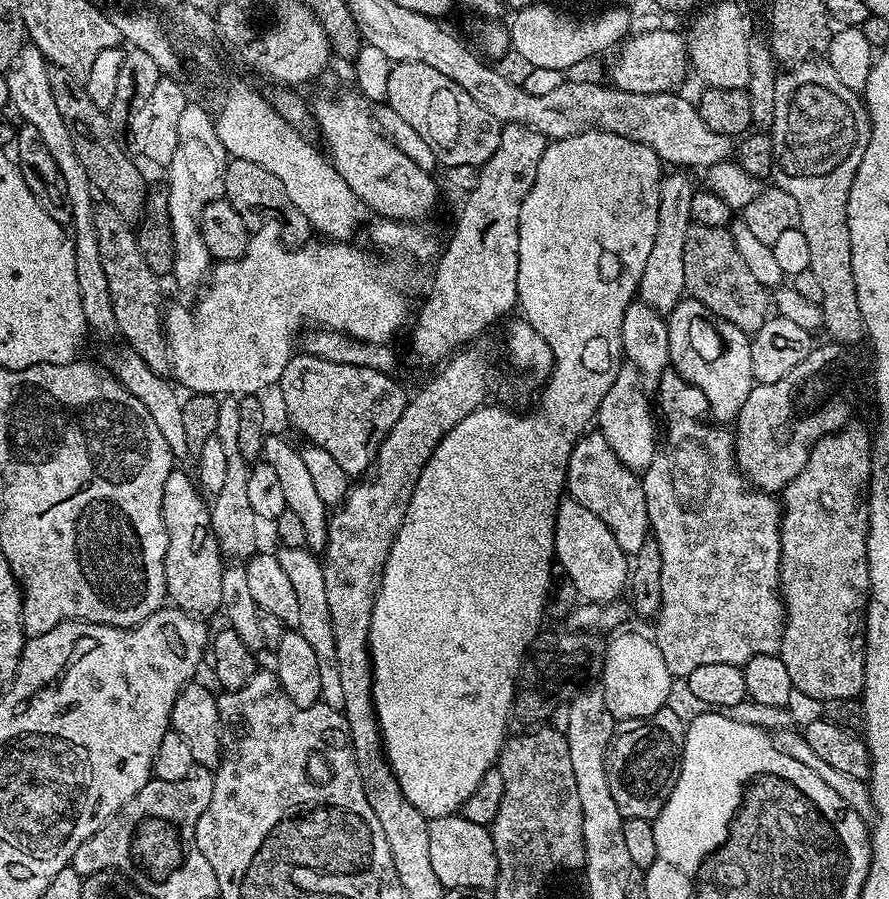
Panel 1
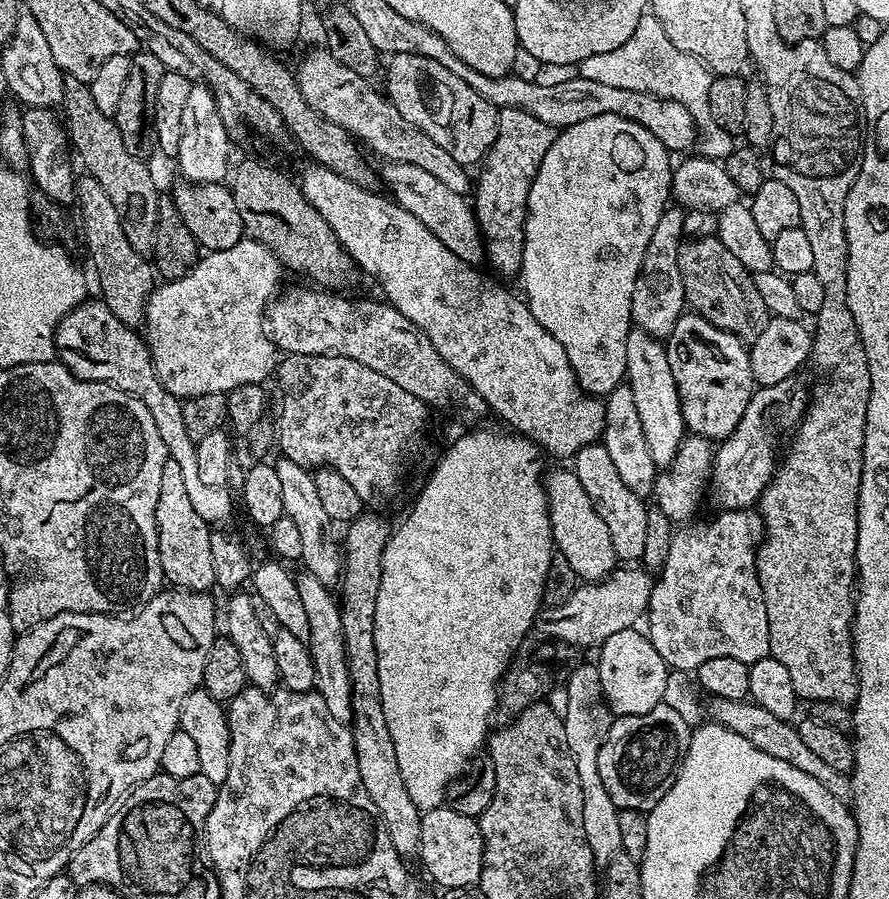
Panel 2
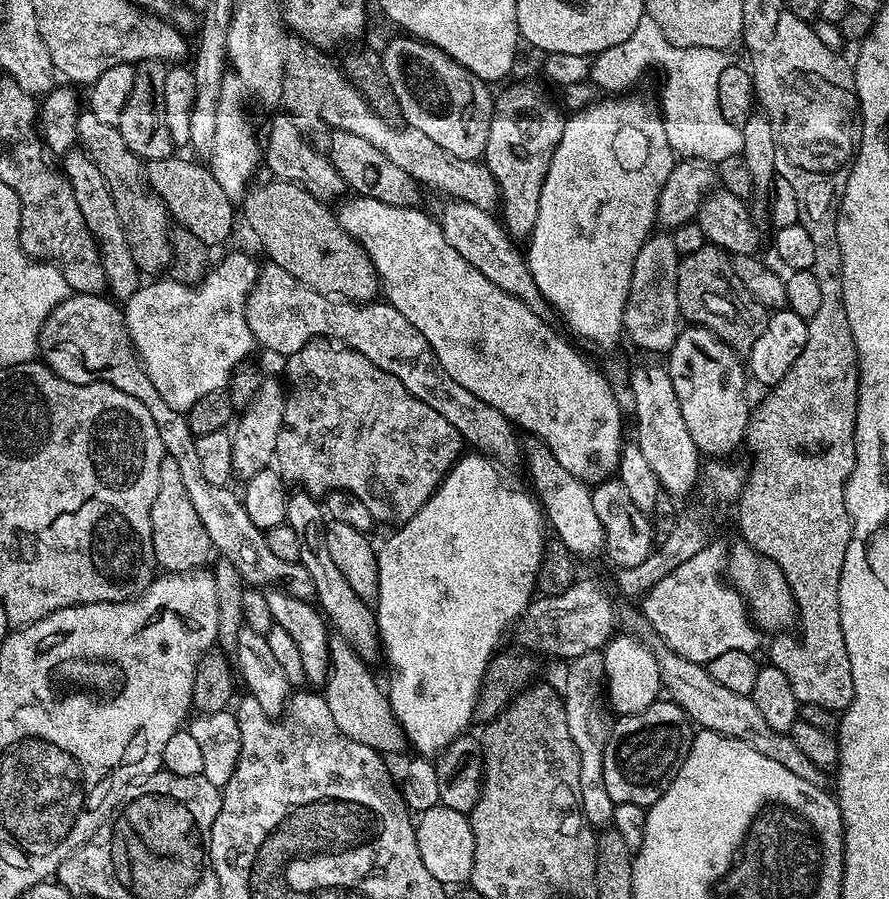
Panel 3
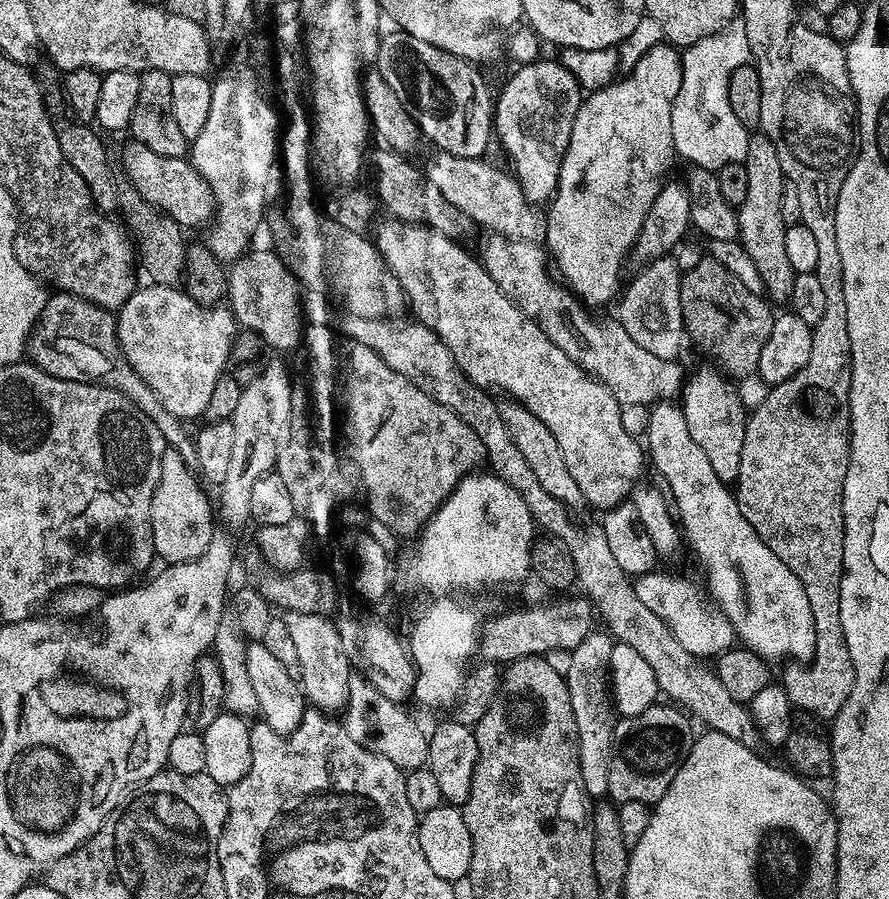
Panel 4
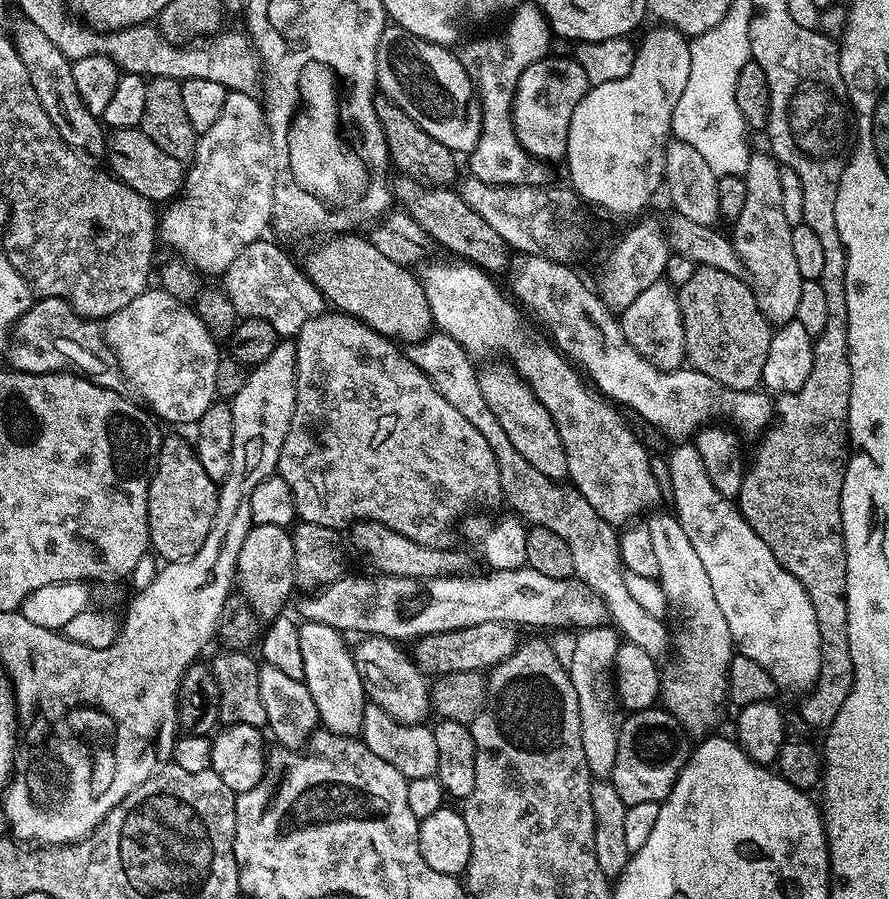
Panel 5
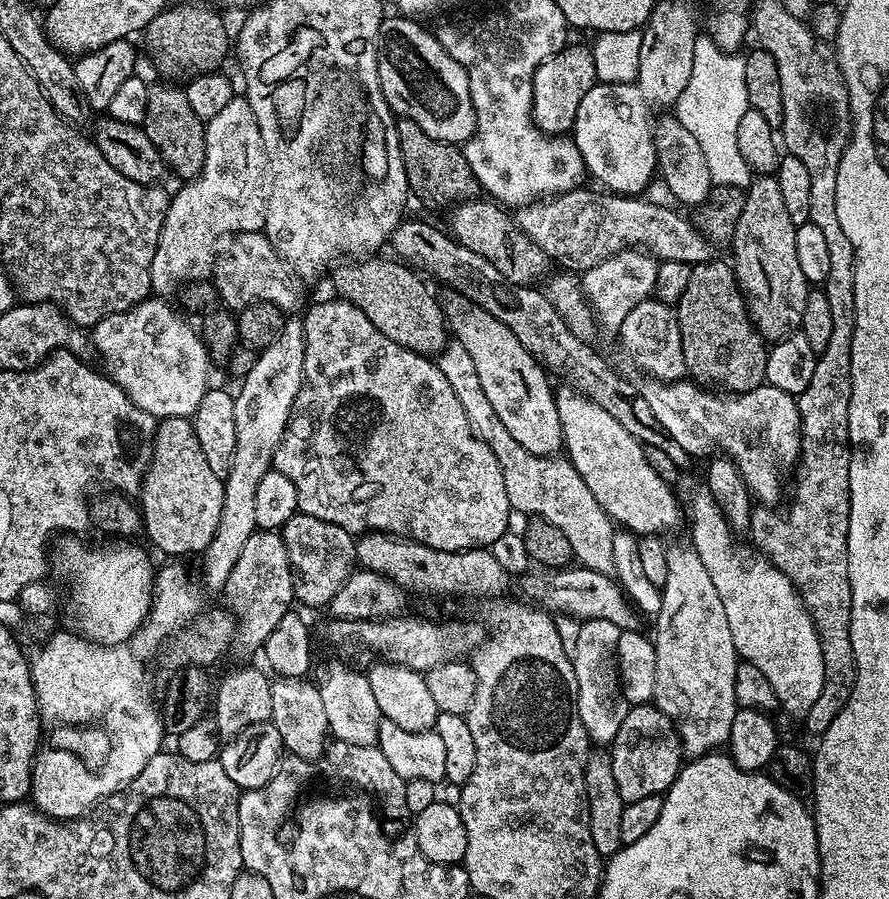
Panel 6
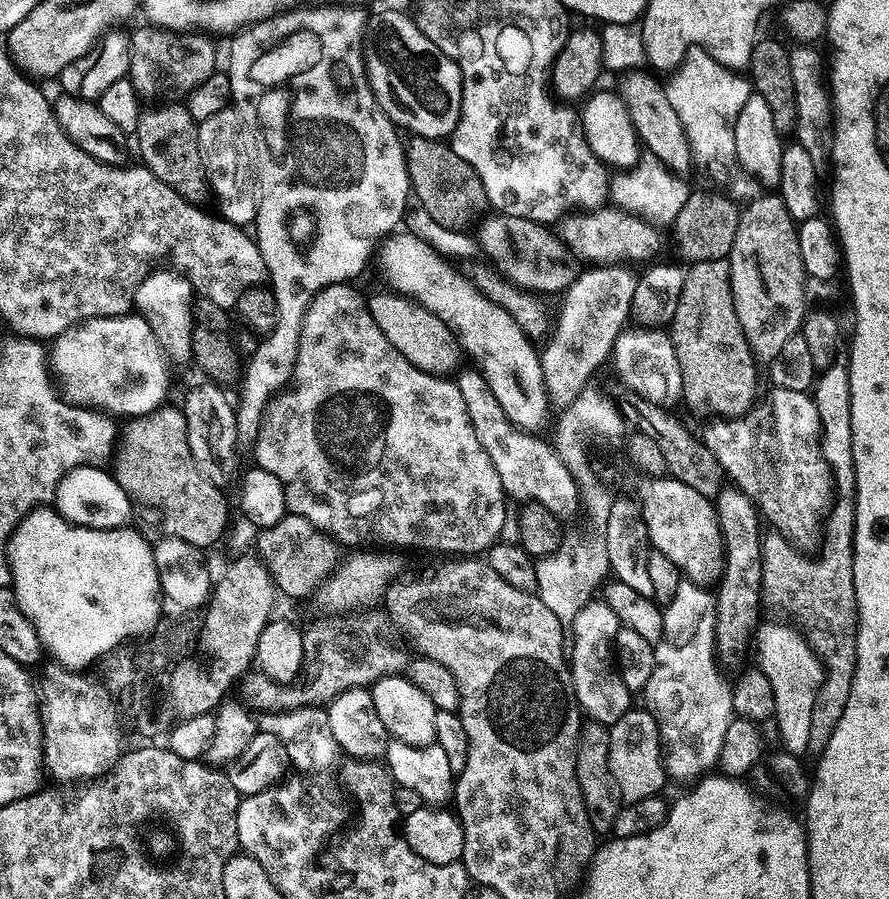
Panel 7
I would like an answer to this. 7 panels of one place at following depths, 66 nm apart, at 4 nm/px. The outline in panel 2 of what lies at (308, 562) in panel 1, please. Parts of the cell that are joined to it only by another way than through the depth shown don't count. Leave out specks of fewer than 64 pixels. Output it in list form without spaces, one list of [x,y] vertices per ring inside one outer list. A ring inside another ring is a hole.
[[[301,571],[296,576],[298,595],[302,597],[302,606],[306,609],[306,618],[310,618],[310,634],[307,645],[312,650],[314,658],[314,670],[316,671],[315,691],[326,702],[330,714],[334,718],[348,722],[352,718],[352,687],[350,686],[350,674],[348,663],[344,657],[344,635],[342,634],[342,618],[340,606],[333,591],[326,587],[314,574]]]

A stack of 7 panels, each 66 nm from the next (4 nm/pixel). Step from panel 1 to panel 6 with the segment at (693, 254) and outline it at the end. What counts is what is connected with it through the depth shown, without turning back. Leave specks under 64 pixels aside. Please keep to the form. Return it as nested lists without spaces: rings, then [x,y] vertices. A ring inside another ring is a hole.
[[[713,258],[704,264],[693,264],[690,282],[686,282],[686,290],[680,296],[674,311],[682,334],[684,370],[693,381],[704,386],[715,386],[725,393],[744,392],[765,383],[764,367],[768,348],[764,337],[752,327],[752,321],[748,318],[748,307],[744,304],[744,296],[736,283],[731,263],[724,261],[723,264],[719,258]]]

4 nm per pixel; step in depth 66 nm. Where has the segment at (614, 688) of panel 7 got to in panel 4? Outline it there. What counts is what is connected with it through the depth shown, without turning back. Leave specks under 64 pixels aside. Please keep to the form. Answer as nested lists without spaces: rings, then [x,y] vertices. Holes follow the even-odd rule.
[[[594,630],[585,640],[578,642],[576,648],[572,649],[573,657],[566,677],[570,690],[570,706],[574,710],[574,722],[578,730],[582,782],[589,797],[592,798],[607,797],[610,782],[612,743],[618,719],[612,702],[608,670],[613,643],[613,637],[607,631]]]

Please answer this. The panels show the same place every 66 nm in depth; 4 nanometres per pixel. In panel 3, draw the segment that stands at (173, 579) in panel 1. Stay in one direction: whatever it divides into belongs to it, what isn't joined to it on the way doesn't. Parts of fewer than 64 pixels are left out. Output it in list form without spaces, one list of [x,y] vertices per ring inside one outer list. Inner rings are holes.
[[[167,455],[158,470],[158,494],[154,494],[150,522],[156,563],[165,573],[194,572],[209,563],[208,555],[213,555],[214,549],[206,534],[206,526],[202,526],[202,518],[198,518],[194,510],[190,494],[186,494],[186,486],[182,483],[182,470],[178,470],[174,458]]]

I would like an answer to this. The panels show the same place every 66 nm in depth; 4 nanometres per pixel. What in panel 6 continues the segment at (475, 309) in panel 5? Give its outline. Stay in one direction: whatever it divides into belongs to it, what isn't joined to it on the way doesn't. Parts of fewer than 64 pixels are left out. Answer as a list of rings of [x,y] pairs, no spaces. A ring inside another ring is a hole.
[[[572,386],[565,387],[566,388],[560,388],[558,390],[555,389],[554,392],[556,410],[558,412],[558,418],[560,419],[560,438],[562,441],[562,448],[566,453],[567,460],[572,463],[574,470],[578,472],[582,478],[582,482],[586,484],[586,490],[590,490],[590,494],[594,496],[594,502],[598,502],[598,506],[600,506],[604,513],[608,515],[612,521],[619,525],[619,527],[621,524],[622,527],[629,528],[629,530],[632,532],[644,532],[640,534],[652,534],[648,532],[664,532],[667,530],[667,528],[674,527],[679,520],[682,520],[682,504],[679,504],[679,502],[676,501],[676,496],[674,493],[672,493],[673,485],[669,483],[669,481],[663,480],[662,477],[655,473],[650,466],[650,462],[644,456],[645,445],[628,434],[626,430],[624,430],[622,426],[618,424],[618,422],[610,418],[609,414],[606,414],[606,411],[602,410],[600,406],[588,400],[587,397],[583,396],[583,394],[576,392]]]

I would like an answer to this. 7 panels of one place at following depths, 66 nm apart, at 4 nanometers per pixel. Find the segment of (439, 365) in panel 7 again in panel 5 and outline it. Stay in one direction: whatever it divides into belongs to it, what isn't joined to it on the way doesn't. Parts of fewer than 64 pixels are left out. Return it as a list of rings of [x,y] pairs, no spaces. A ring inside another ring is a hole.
[[[332,234],[321,240],[324,241],[302,260],[302,267],[311,287],[316,287],[335,311],[362,321],[393,342],[416,344],[430,335],[434,325],[426,294],[407,267],[390,262],[360,234]]]

